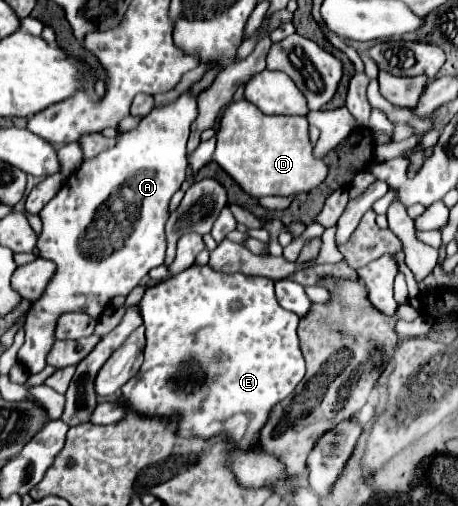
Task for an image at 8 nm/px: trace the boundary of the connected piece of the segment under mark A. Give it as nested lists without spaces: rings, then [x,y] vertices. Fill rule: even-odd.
[[[184,92],[176,102],[152,110],[142,122],[128,132],[118,136],[114,148],[100,152],[98,156],[84,160],[80,170],[76,170],[62,190],[40,210],[42,234],[38,236],[40,256],[56,264],[56,272],[44,290],[44,294],[32,304],[28,312],[24,330],[26,342],[18,352],[18,362],[28,368],[30,374],[38,374],[46,366],[48,348],[54,344],[52,330],[60,314],[78,310],[88,312],[90,318],[98,318],[114,296],[128,296],[148,272],[164,264],[166,256],[166,236],[164,224],[168,220],[168,202],[172,194],[182,186],[186,178],[186,140],[190,134],[190,124],[196,120],[196,96]]]

